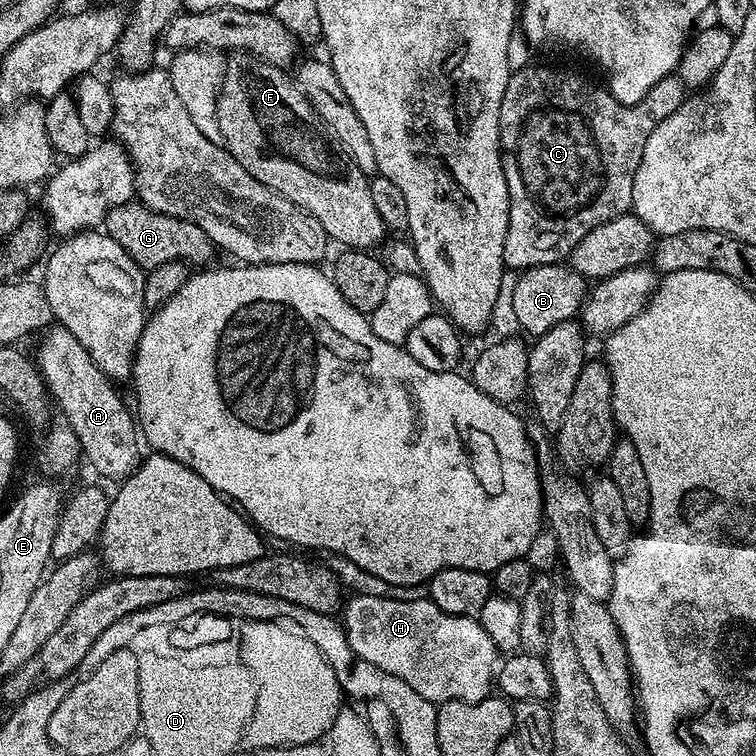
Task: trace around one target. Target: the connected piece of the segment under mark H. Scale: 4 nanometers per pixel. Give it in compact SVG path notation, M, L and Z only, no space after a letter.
M360 594L347 599L343 614L342 627L357 659L406 682L427 701L437 706L446 701L473 704L491 695L500 653L479 619L448 615L427 597L400 601Z

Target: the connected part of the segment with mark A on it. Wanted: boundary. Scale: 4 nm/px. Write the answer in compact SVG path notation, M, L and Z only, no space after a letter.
M52 326L43 336L38 359L40 375L51 399L60 403L63 419L77 436L83 459L88 459L89 466L108 480L127 480L142 463L142 436L133 409L124 405L123 398L116 393L117 385L94 366L94 358L90 358L86 346L70 330Z

